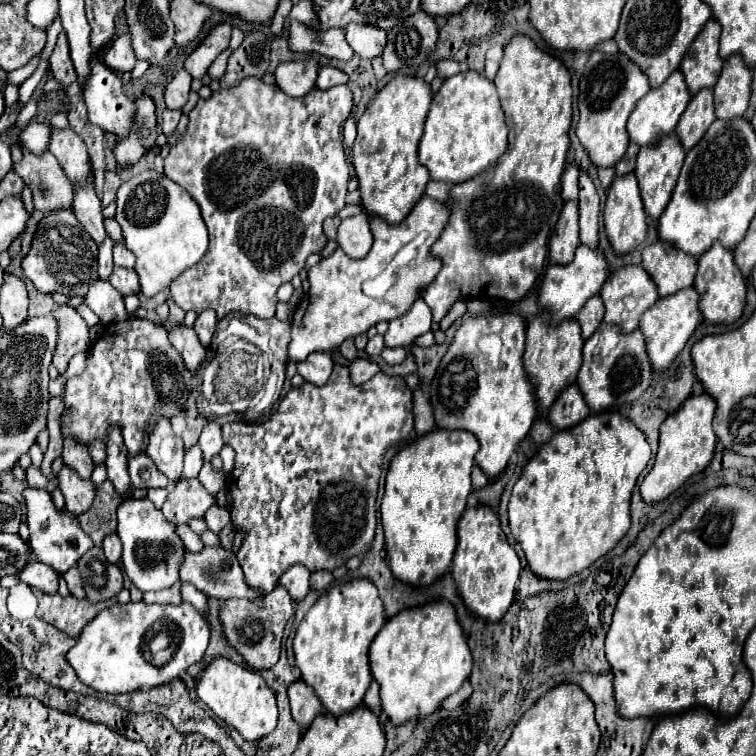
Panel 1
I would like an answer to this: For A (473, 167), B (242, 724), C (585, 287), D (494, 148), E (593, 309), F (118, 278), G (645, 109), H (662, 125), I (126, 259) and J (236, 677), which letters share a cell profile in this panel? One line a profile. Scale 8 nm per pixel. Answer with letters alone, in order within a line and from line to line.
A D
B J
C
E
F
G H
I

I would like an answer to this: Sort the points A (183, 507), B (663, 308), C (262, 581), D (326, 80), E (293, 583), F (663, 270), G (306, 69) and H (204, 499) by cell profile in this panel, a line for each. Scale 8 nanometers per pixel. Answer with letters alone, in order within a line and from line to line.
A H
B
C
D
E
F
G

